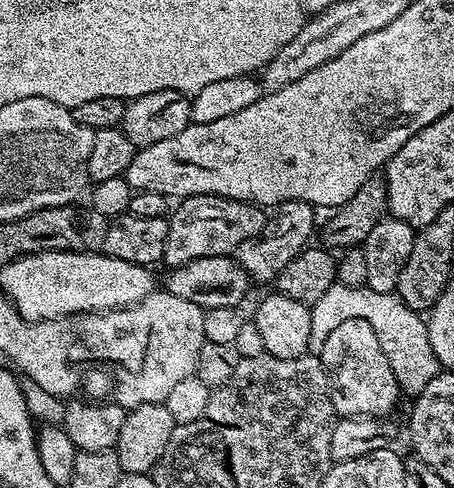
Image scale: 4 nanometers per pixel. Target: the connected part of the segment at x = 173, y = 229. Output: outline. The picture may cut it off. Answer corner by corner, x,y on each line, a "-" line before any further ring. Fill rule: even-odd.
211,193
185,197
177,205
180,206
177,209
175,206
167,218
168,234
163,264
168,267
184,265
203,257
226,257
235,254
237,247
246,243
246,239
259,237
264,232
265,210
250,201
235,201

